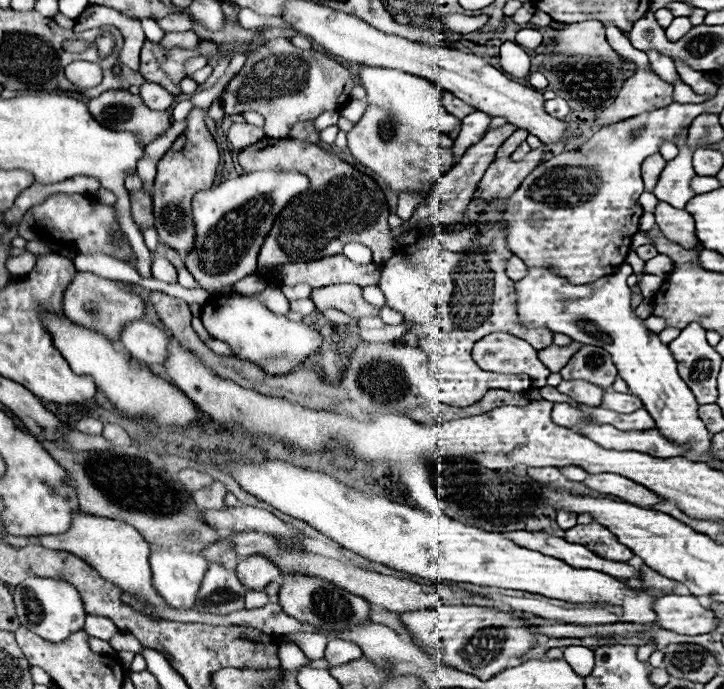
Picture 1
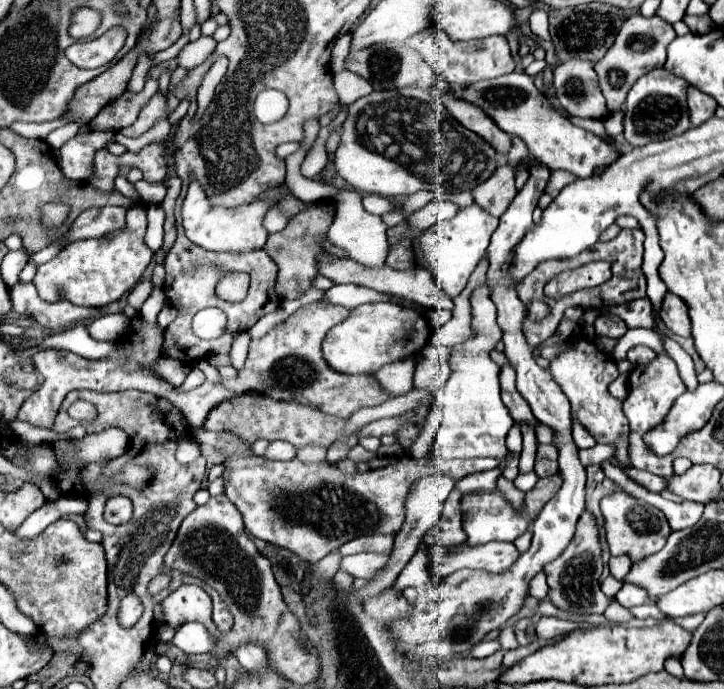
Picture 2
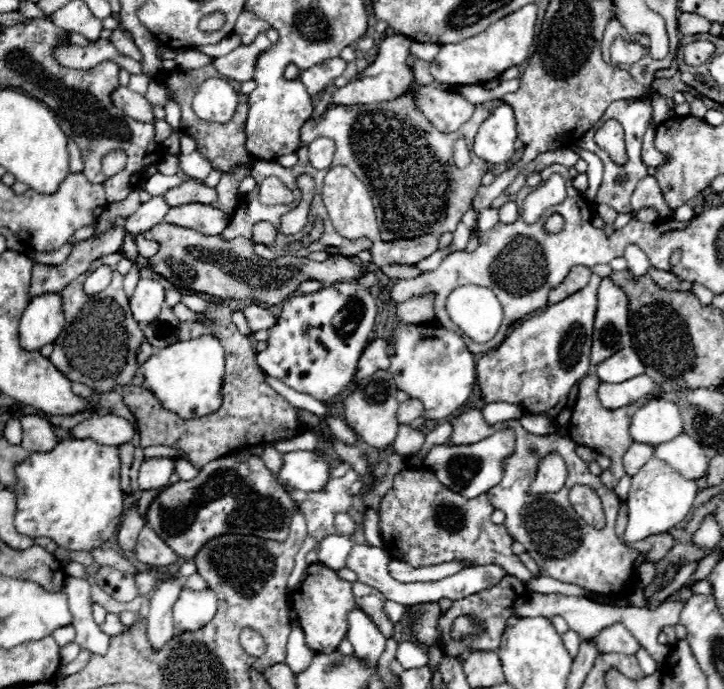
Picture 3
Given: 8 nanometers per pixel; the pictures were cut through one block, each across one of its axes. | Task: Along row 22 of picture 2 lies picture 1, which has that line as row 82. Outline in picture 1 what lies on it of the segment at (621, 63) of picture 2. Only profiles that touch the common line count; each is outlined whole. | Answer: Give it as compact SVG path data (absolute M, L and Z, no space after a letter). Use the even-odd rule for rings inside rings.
M650 64L646 68L636 68L636 74L624 80L614 102L594 116L594 124L608 126L636 116L638 112L648 112L648 108L664 108L664 104L674 102L672 92L674 86L656 76Z

